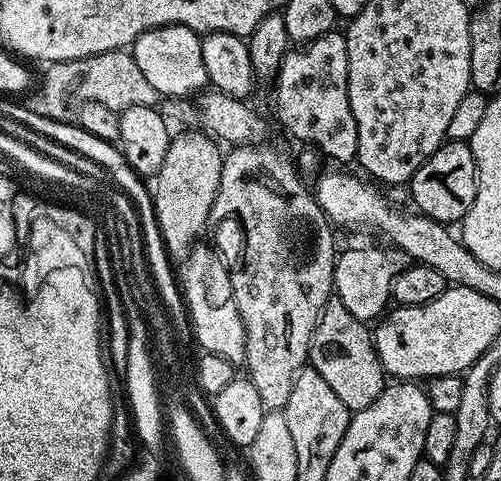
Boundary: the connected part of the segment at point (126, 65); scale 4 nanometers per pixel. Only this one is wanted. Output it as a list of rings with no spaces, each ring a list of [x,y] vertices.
[[[127,49],[91,54],[89,58],[69,62],[54,62],[45,70],[48,71],[40,82],[40,106],[44,114],[56,121],[71,119],[74,108],[87,102],[106,104],[106,108],[117,112],[131,106],[156,106],[158,102],[155,88],[150,80],[146,80],[142,68],[138,68]]]

